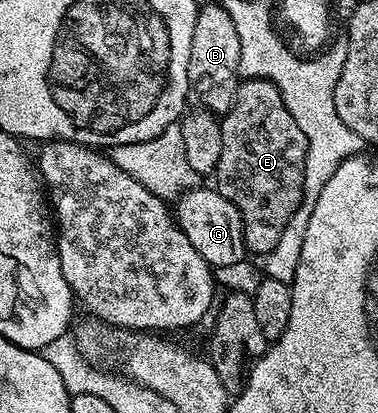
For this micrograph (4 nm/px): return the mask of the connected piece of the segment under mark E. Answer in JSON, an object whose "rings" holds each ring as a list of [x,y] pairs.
{"rings":[[[245,78],[236,90],[232,108],[220,119],[222,129],[222,157],[214,172],[215,190],[233,203],[242,217],[244,226],[244,250],[249,256],[263,257],[274,249],[274,244],[282,237],[287,223],[292,220],[304,192],[304,166],[308,156],[308,139],[298,129],[298,121],[290,117],[286,101],[274,84],[265,79]]]}

